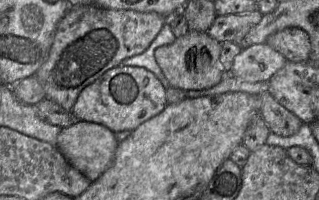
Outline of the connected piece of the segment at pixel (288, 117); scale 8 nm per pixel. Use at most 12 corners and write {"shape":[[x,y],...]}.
{"shape":[[269,91],[260,94],[260,113],[270,131],[292,136],[301,119]]}

